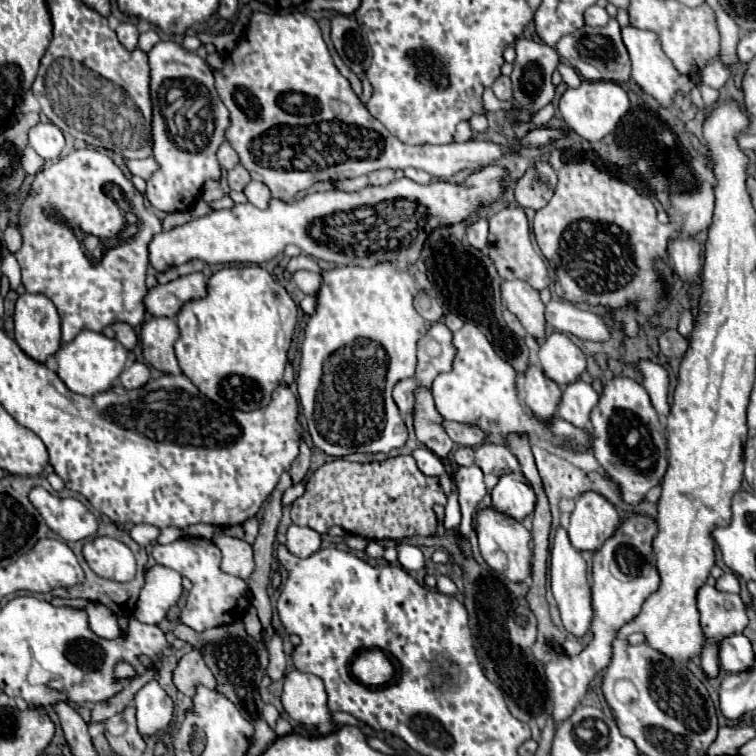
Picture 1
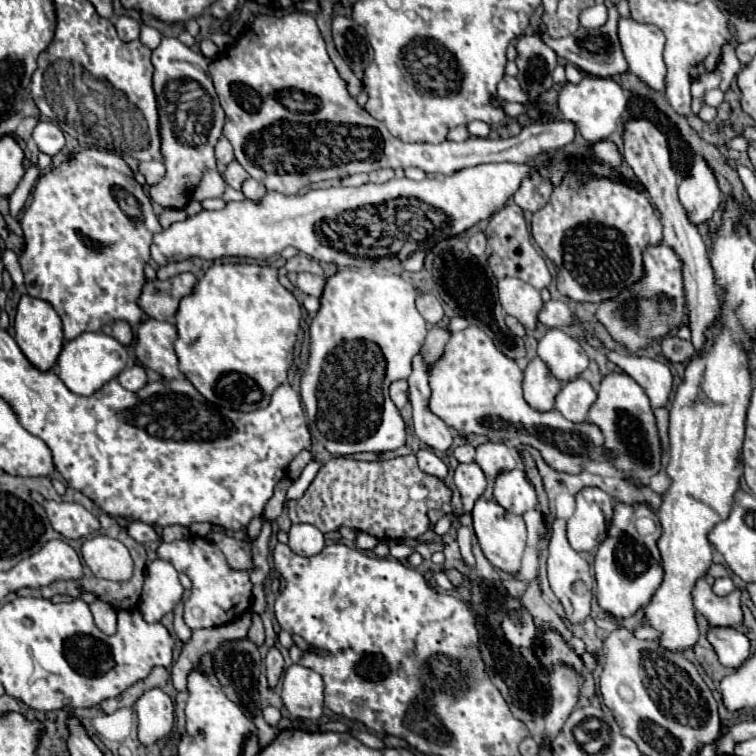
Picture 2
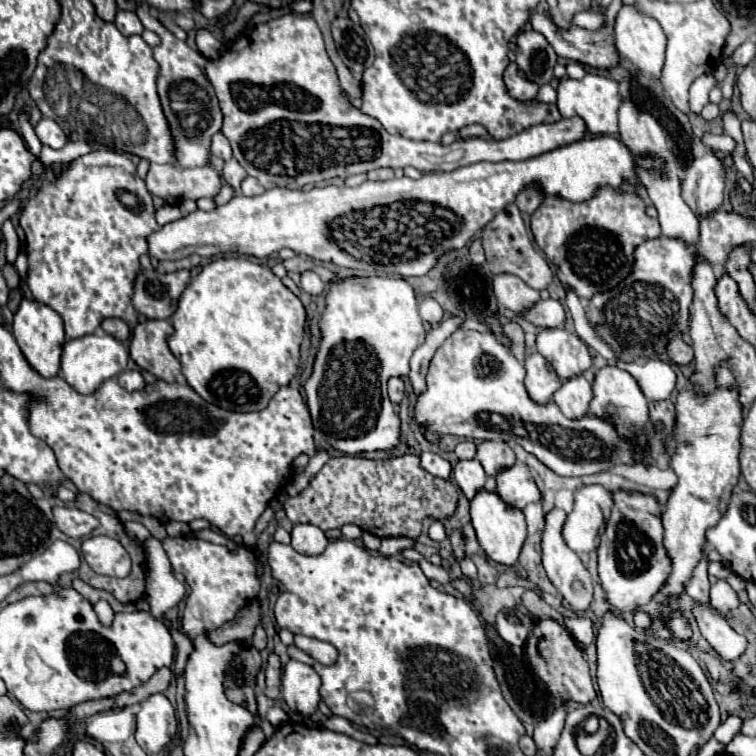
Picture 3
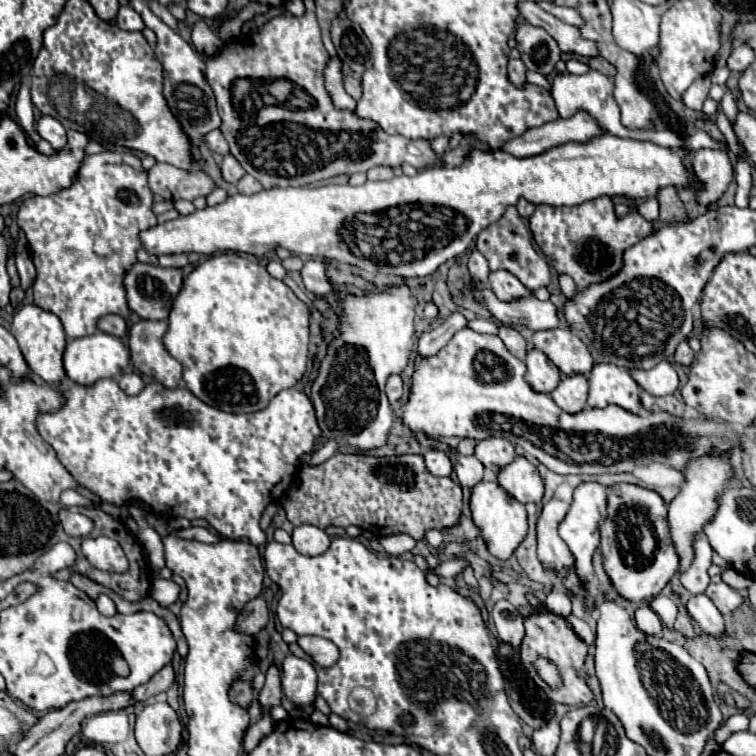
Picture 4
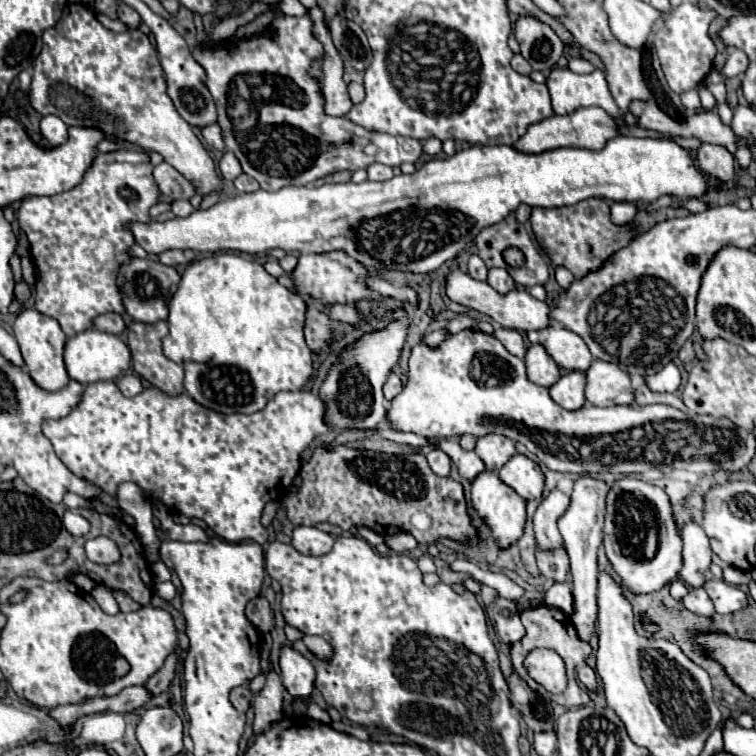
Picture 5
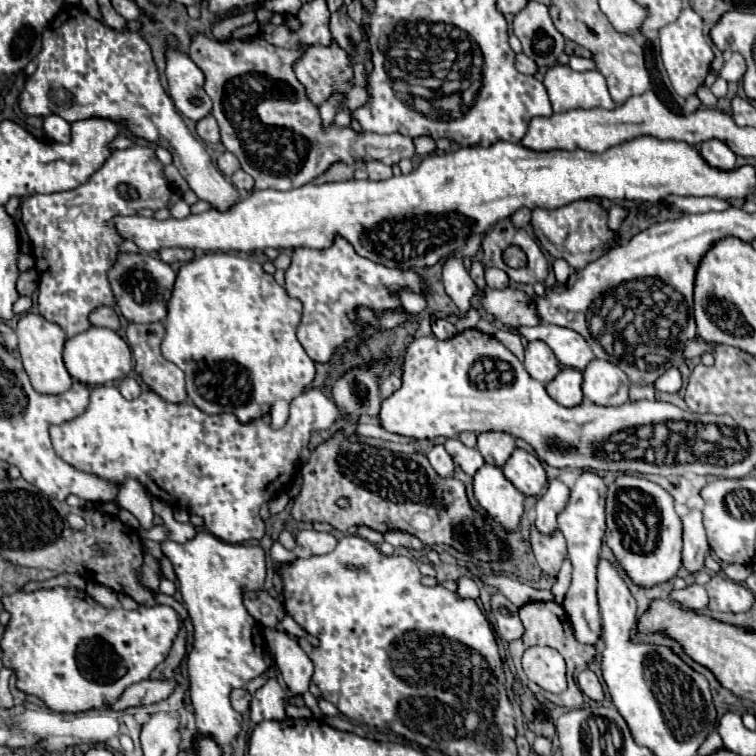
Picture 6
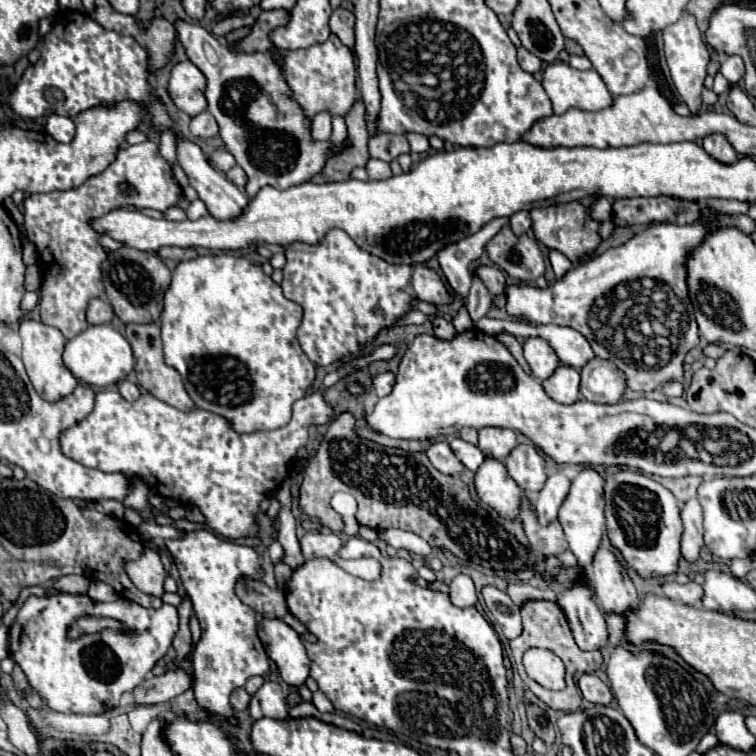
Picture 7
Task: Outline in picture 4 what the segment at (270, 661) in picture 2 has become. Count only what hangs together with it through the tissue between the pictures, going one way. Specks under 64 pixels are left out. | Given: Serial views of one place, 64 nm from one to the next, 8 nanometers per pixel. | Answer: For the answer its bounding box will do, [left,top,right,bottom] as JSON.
[260,666,282,708]

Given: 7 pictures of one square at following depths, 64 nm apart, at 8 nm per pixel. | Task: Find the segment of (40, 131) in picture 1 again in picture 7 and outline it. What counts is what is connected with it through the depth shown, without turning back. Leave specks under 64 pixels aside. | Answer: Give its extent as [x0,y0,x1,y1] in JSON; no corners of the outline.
[46,114,74,142]

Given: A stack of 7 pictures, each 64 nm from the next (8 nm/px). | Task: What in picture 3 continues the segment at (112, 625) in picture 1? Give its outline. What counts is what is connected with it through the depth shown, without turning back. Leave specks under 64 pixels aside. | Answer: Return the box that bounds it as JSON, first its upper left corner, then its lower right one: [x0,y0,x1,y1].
[94,600,114,626]

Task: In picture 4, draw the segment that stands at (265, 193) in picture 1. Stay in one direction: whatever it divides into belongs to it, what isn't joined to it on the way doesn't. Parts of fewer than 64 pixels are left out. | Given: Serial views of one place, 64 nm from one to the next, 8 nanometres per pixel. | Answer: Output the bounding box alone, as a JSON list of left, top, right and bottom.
[236,174,262,194]

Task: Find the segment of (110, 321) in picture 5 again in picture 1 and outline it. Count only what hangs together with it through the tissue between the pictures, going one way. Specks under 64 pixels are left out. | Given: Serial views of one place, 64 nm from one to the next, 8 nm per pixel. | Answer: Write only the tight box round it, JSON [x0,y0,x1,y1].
[104,322,138,350]

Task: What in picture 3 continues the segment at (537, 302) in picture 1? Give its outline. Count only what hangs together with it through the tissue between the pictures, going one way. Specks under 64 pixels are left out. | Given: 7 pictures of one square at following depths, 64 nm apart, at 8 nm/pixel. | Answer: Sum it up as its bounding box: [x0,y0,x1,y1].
[492,274,540,314]

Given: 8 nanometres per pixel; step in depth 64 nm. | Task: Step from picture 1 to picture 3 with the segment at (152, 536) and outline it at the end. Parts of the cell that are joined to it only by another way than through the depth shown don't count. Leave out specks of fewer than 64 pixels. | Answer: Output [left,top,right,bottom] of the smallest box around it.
[124,521,151,542]

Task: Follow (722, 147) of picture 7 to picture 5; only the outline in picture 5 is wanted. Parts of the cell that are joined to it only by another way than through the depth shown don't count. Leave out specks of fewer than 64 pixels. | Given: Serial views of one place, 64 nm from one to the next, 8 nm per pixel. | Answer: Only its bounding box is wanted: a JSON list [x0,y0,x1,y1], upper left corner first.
[696,144,734,186]

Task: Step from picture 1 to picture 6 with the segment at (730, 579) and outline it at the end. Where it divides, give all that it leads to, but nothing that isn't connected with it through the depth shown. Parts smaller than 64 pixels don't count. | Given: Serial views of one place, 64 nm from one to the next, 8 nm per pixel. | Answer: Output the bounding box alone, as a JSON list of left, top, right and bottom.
[704,574,754,612]

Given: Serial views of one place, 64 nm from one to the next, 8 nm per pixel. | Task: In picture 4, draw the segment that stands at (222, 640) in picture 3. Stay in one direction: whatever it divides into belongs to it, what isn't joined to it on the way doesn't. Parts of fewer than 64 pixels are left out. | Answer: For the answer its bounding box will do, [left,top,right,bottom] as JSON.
[234,598,268,636]

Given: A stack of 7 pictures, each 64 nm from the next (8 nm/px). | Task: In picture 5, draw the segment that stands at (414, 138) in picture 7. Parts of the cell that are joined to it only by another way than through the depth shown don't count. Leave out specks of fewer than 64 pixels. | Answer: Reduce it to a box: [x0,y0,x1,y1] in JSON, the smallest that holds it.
[422,138,442,158]

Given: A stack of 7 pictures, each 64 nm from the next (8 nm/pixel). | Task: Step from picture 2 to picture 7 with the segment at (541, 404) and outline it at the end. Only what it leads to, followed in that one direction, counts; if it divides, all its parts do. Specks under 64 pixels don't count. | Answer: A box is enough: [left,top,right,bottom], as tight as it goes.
[524,338,560,380]

